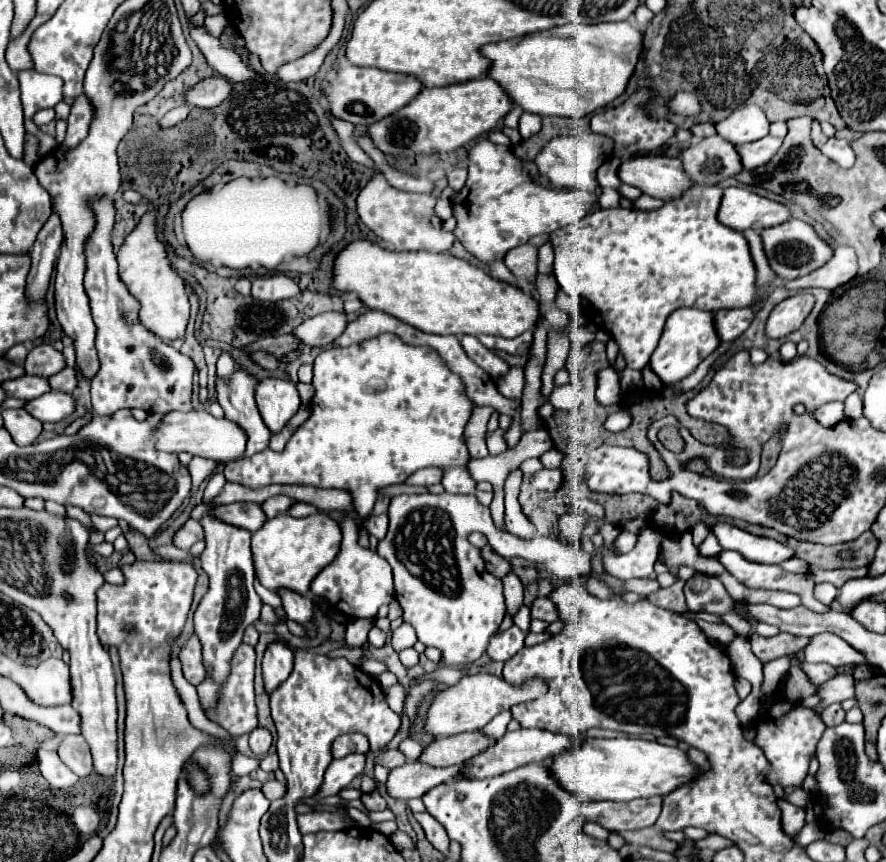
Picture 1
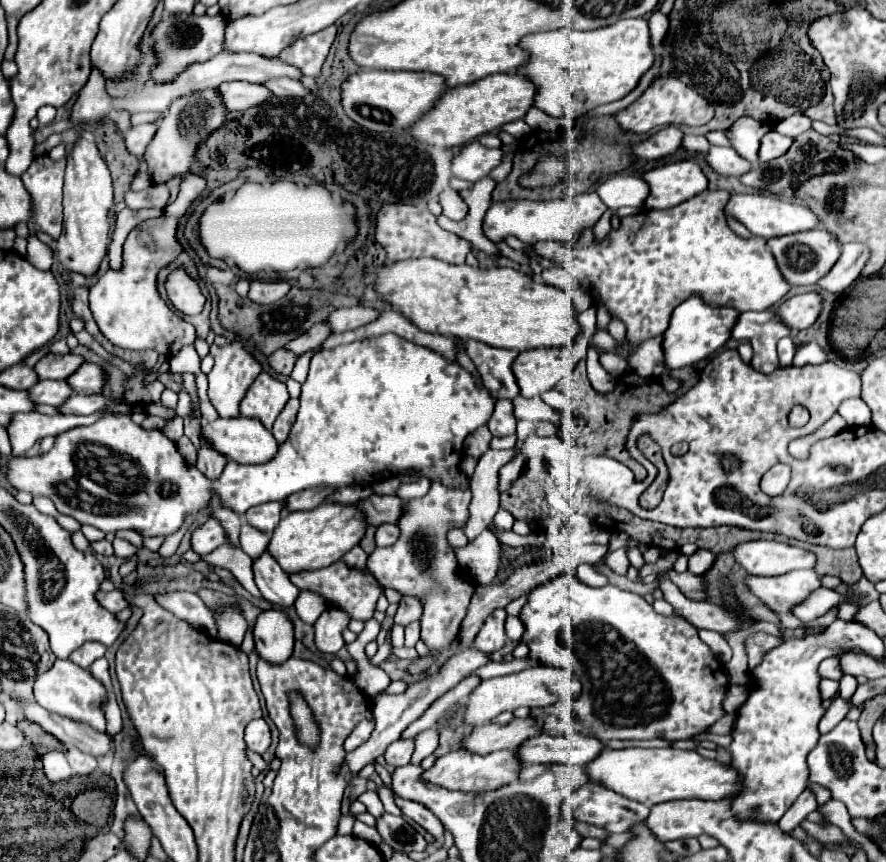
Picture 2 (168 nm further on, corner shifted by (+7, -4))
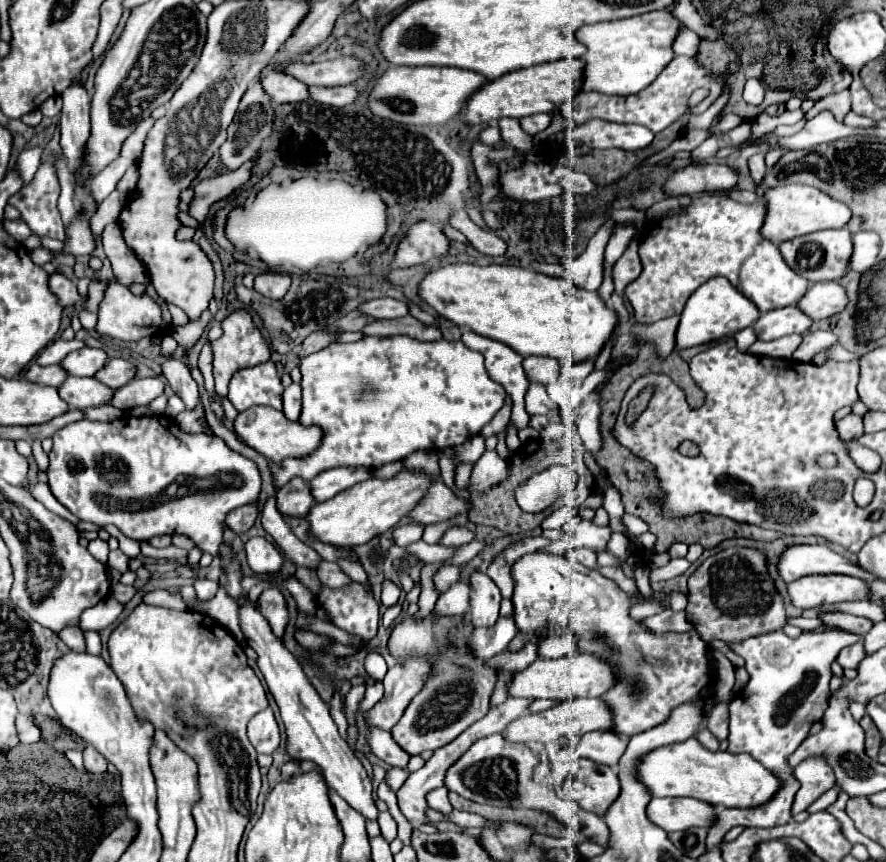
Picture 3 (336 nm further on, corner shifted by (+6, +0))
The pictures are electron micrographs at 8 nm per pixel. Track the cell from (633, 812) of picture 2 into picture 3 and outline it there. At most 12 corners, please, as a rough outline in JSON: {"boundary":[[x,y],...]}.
{"boundary":[[579,758],[563,784],[569,800],[603,816],[619,796],[615,770]]}

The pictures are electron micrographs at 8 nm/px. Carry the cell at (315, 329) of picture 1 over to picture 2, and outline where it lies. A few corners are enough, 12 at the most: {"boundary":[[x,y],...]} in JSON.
{"boundary":[[338,308],[328,318],[332,334],[378,318],[374,308]]}

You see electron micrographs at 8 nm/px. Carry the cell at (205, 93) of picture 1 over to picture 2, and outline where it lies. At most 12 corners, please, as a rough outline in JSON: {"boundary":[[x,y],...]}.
{"boundary":[[226,82],[214,90],[226,110],[246,110],[270,96],[262,84]]}

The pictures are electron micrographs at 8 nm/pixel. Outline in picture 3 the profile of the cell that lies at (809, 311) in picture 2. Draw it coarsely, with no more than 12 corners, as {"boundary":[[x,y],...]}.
{"boundary":[[839,282],[813,284],[799,308],[813,320],[845,310]]}

